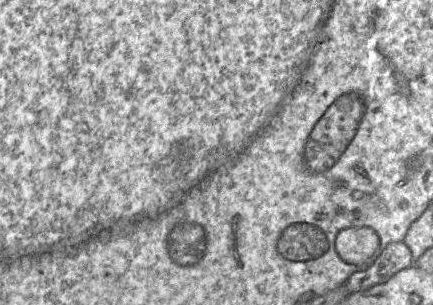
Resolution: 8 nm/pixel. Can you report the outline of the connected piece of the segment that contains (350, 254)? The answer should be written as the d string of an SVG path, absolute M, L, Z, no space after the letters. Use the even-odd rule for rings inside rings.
M349 227L340 231L335 247L342 260L361 265L369 260L380 244L378 233L371 227Z

